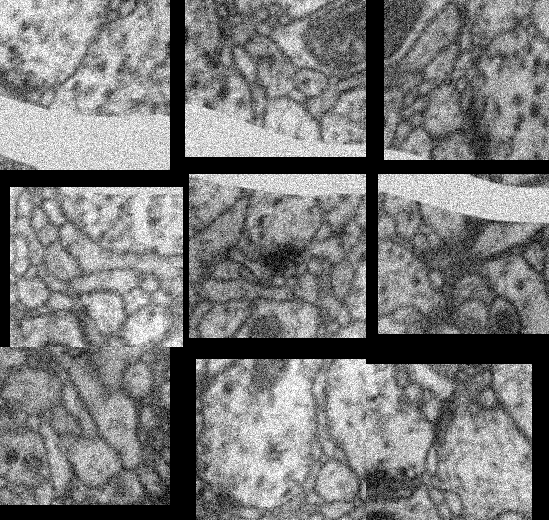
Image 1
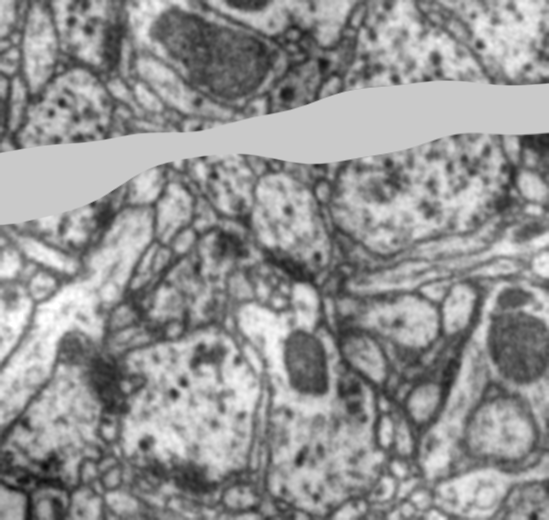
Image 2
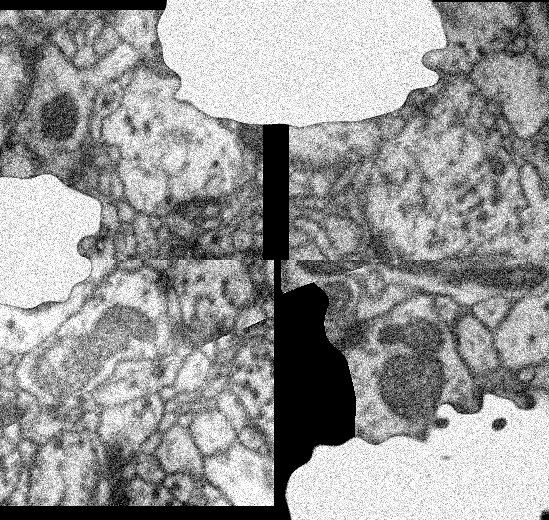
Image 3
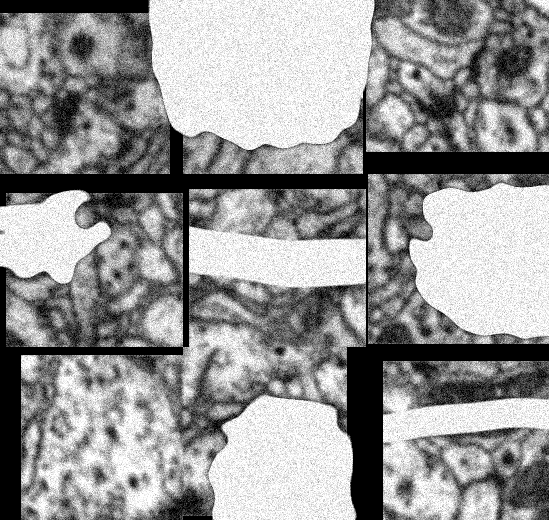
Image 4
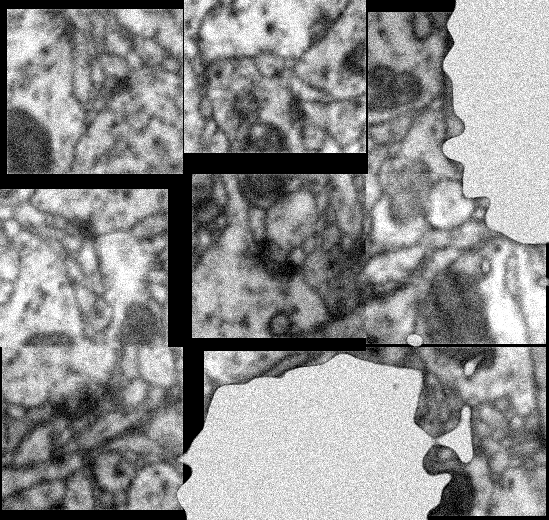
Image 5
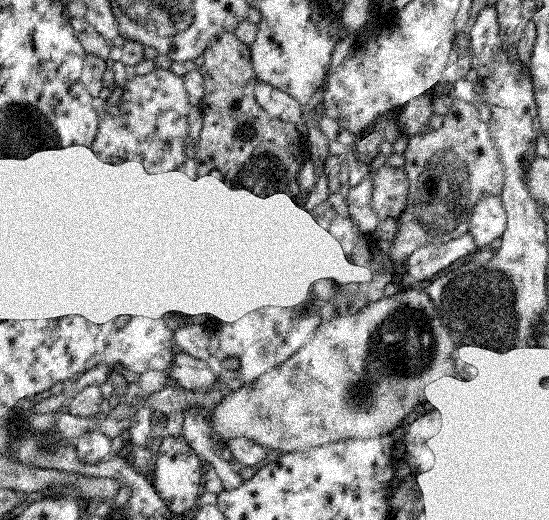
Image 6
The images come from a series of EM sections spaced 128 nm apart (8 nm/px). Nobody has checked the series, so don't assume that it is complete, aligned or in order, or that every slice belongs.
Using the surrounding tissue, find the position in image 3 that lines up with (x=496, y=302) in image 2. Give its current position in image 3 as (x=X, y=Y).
(x=424, y=335)

